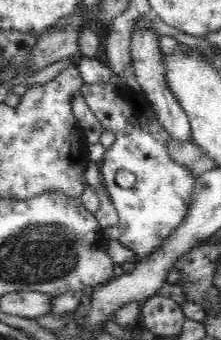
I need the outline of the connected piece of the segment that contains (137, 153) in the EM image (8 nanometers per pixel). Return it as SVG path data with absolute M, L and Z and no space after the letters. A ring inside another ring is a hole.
M84 82L80 91L104 129L114 132L114 143L110 149L98 152L97 155L103 160L101 172L105 189L119 216L119 241L134 251L135 261L141 260L158 249L185 220L196 176L168 155L167 141L173 137L159 124L144 93L133 93L127 86L112 91L109 82ZM120 169L127 169L136 176L130 189L122 189L116 184L114 177Z

